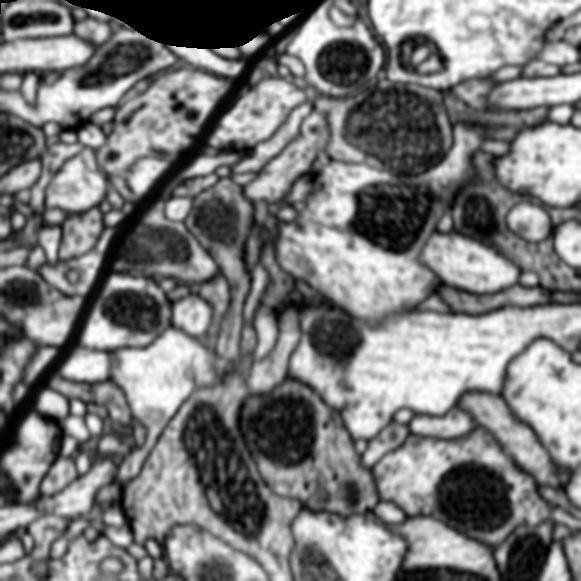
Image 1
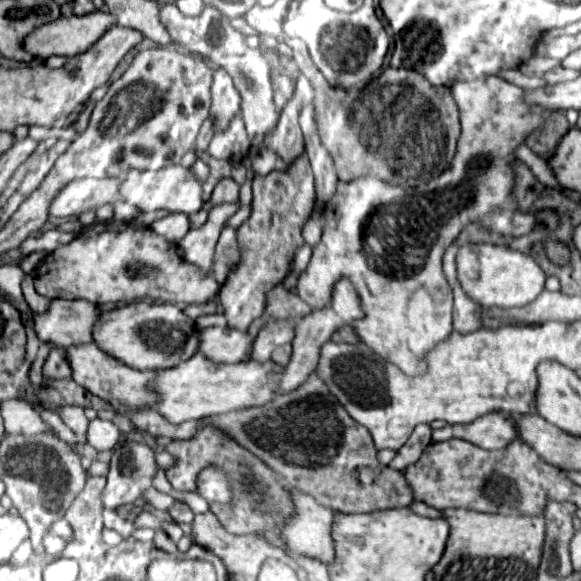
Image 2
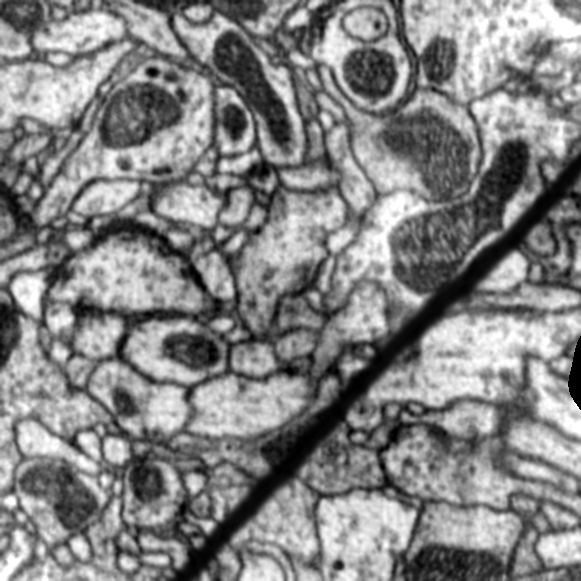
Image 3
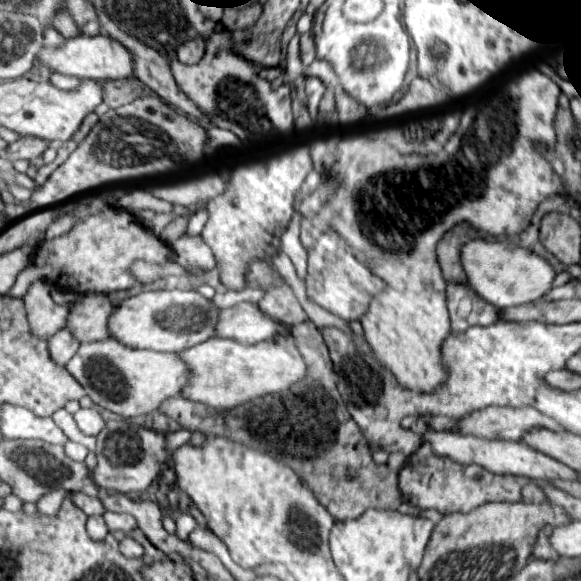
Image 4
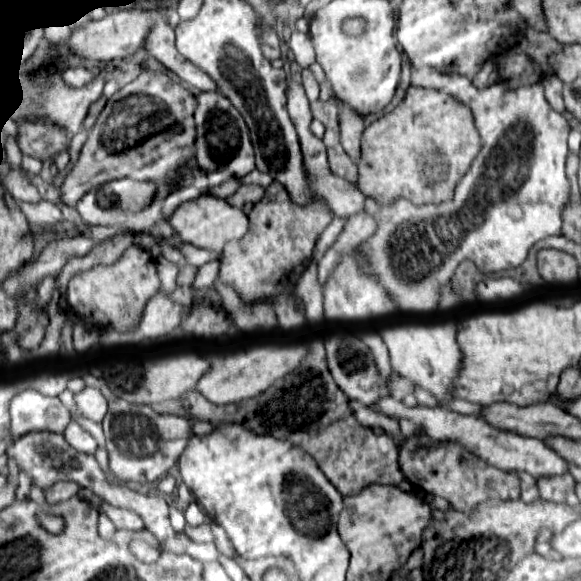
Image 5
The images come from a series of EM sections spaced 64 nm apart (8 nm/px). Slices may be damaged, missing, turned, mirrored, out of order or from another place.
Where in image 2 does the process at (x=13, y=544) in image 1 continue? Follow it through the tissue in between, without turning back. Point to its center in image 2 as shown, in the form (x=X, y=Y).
(x=42, y=477)

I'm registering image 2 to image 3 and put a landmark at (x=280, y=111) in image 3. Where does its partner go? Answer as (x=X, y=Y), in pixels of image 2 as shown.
(x=260, y=89)

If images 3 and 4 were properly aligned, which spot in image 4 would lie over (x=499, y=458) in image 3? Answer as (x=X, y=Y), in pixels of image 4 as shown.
(x=506, y=457)

